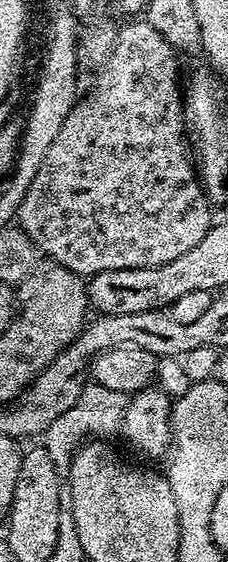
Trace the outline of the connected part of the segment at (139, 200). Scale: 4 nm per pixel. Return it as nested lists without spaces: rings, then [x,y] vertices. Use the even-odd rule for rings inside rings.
[[[145,20],[127,22],[130,23],[117,29],[114,46],[106,57],[106,61],[101,63],[99,70],[102,71],[95,76],[94,87],[87,92],[86,98],[82,96],[75,101],[60,127],[60,132],[52,140],[51,147],[48,148],[47,155],[44,156],[43,163],[40,164],[39,172],[36,173],[36,178],[32,181],[34,190],[28,188],[27,195],[24,196],[16,217],[17,225],[43,255],[46,253],[47,259],[58,262],[73,274],[83,276],[102,274],[106,270],[129,272],[145,270],[152,266],[163,266],[184,256],[184,252],[188,252],[189,249],[200,244],[207,232],[206,206],[202,203],[204,187],[200,181],[199,171],[196,169],[192,142],[188,137],[188,123],[184,117],[184,86],[182,82],[178,83],[178,62],[174,59],[176,51],[173,46],[166,43],[160,32],[148,25]]]

